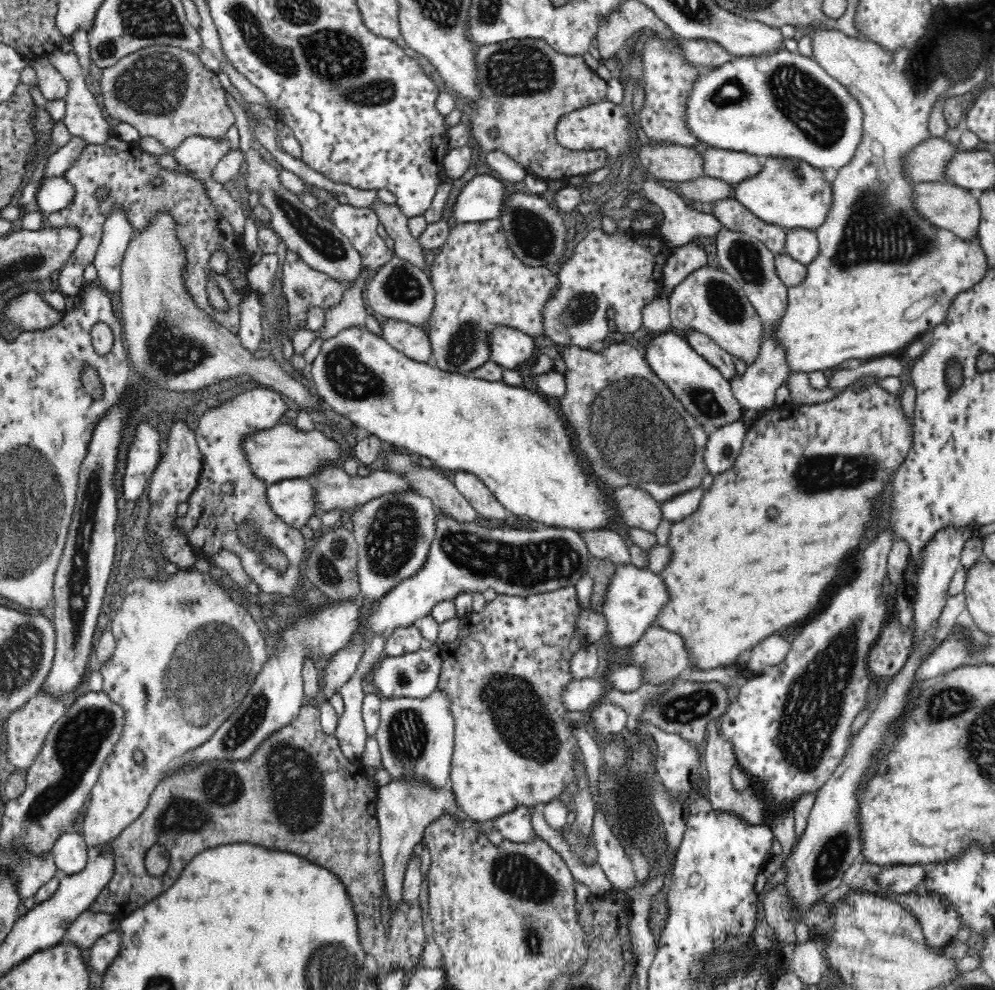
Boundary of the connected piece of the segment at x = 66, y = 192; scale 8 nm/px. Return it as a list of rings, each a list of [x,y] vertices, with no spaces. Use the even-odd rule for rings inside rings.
[[[66,177],[52,178],[44,182],[37,193],[40,212],[50,215],[62,210],[68,210],[76,200],[76,187]]]

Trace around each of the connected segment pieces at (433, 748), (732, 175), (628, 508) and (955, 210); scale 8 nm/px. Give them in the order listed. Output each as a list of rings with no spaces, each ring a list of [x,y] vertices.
[[[436,688],[430,695],[404,697],[402,700],[381,701],[382,724],[375,739],[382,751],[383,768],[391,778],[404,776],[404,772],[416,772],[436,785],[444,786],[451,770],[455,719],[450,695],[446,689]]]
[[[704,147],[700,150],[706,159],[708,177],[714,177],[732,185],[744,184],[760,176],[766,159],[746,153]]]
[[[640,485],[615,488],[613,499],[623,510],[625,523],[629,524],[630,528],[640,528],[654,533],[664,519],[661,502]]]
[[[922,183],[918,188],[918,209],[930,222],[968,239],[979,228],[977,193],[952,184]]]

